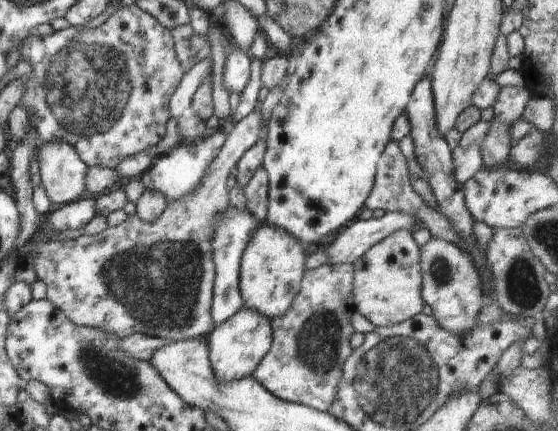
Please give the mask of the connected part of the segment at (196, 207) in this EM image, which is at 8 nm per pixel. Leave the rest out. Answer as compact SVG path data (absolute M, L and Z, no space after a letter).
M254 110L241 121L226 128L226 141L220 153L214 157L212 165L206 169L206 177L202 177L194 193L190 191L190 195L169 202L162 215L152 223L140 221L135 214L128 216L120 225L108 227L98 235L83 234L77 239L60 241L42 239L46 235L54 234L54 229L42 220L39 232L34 238L36 249L31 247L29 251L34 250L34 273L39 281L46 284L48 301L78 327L102 329L116 335L118 339L134 333L168 339L169 342L205 339L206 335L209 336L216 327L211 313L215 265L210 241L218 227L218 221L222 219L222 213L226 213L230 205L228 178L235 175L238 161L260 140L264 123L267 122L262 117L262 111Z

